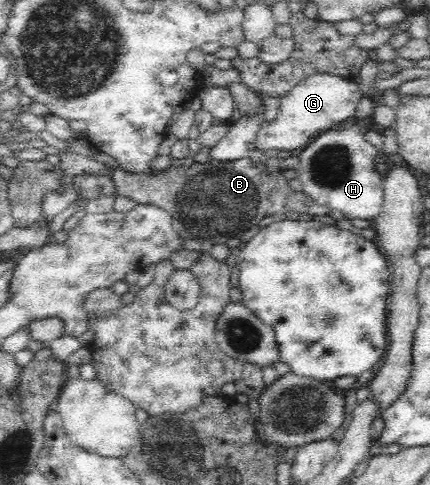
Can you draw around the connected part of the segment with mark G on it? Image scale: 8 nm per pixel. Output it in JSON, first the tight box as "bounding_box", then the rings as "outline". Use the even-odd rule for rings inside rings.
{"bounding_box":[255,73,363,152],"outline":[[[315,73],[305,77],[287,95],[280,97],[276,119],[265,122],[259,128],[255,145],[256,149],[266,152],[269,149],[278,151],[295,151],[303,149],[314,137],[342,126],[354,119],[354,112],[363,97],[357,84],[339,75]]]}

